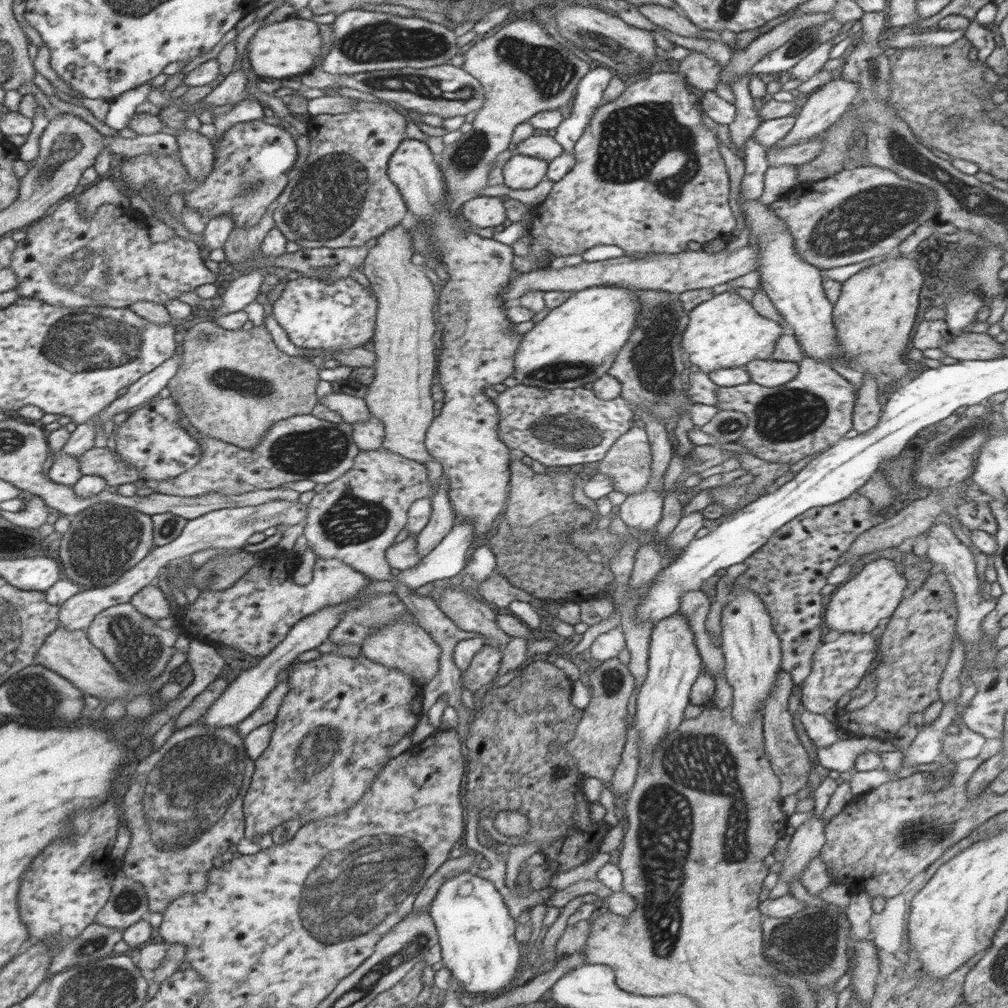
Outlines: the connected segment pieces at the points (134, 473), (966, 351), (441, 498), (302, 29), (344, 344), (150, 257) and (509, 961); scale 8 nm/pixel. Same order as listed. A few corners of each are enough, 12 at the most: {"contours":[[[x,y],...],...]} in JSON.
{"contours":[[[92,447],[78,456],[84,475],[107,488],[143,480],[116,450]],[[963,333],[939,346],[953,360],[994,360],[1004,348],[987,333]],[[449,476],[432,495],[428,524],[416,538],[423,559],[456,524]],[[315,22],[260,27],[248,44],[262,78],[306,74],[321,53]],[[352,277],[288,281],[273,317],[296,348],[369,346],[377,296]],[[60,203],[26,227],[19,298],[78,309],[217,282],[188,238]],[[475,870],[429,906],[461,988],[502,994],[522,944],[502,895]]]}

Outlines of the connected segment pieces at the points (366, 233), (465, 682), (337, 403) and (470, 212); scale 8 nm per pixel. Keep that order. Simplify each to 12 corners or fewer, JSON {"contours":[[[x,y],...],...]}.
{"contours":[[[311,117],[274,202],[301,248],[370,247],[408,211],[387,173],[406,118]],[[484,645],[460,674],[473,693],[501,668],[499,648]],[[331,393],[318,402],[342,416],[344,423],[367,421],[364,398]],[[480,196],[459,212],[469,224],[490,228],[508,218],[499,197]]]}

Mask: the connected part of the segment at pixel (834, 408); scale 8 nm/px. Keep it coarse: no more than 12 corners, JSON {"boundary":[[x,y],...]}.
{"boundary":[[804,353],[786,384],[720,387],[739,444],[794,464],[852,431],[855,388]]}

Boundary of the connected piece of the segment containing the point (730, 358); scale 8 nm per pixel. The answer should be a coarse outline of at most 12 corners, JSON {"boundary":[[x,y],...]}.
{"boundary":[[736,291],[688,313],[681,348],[709,374],[771,358],[785,326]]}

